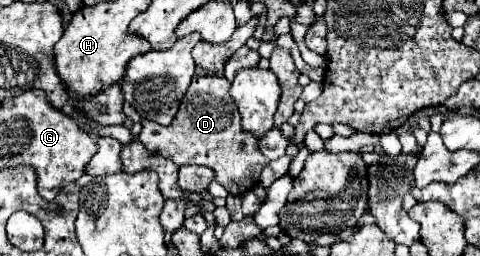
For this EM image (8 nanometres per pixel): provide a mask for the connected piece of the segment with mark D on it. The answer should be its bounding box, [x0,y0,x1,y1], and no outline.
[138,76,268,194]

